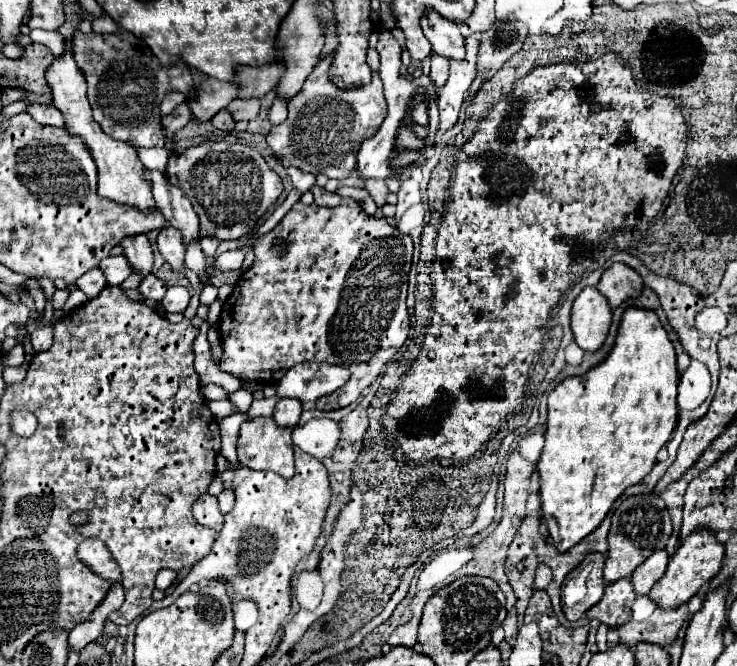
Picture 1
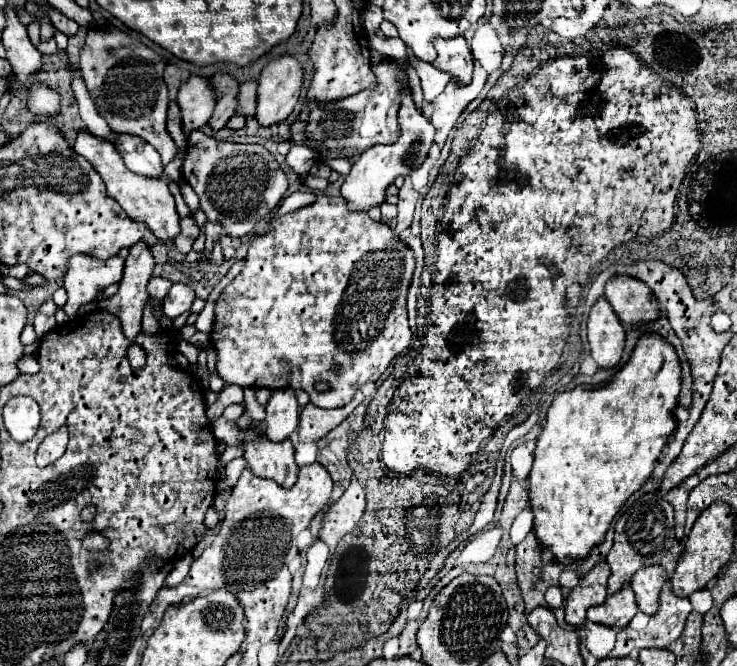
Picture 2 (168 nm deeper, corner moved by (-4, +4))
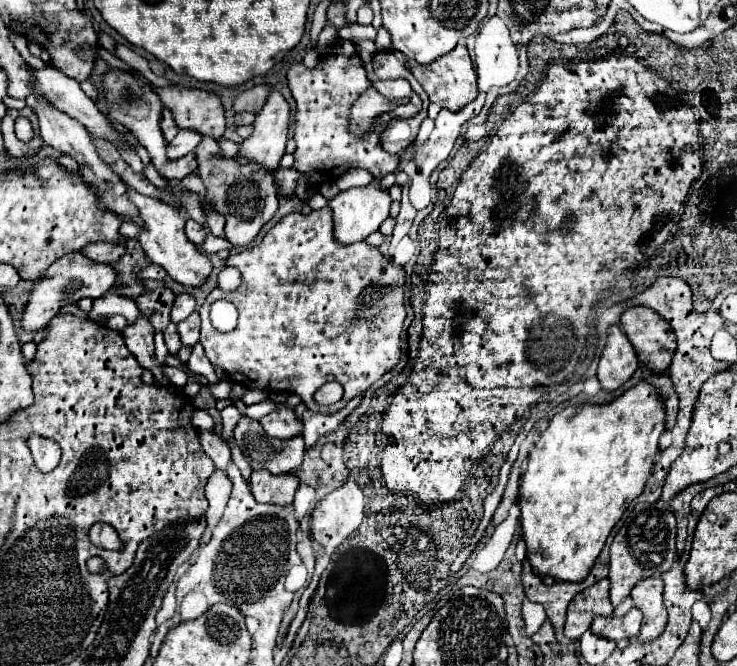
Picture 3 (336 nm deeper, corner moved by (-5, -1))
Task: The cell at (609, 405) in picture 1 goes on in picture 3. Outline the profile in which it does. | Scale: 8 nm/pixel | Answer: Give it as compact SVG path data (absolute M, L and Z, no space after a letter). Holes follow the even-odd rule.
M645 379L617 399L603 405L569 405L555 413L529 453L529 467L521 477L519 505L521 531L527 543L527 559L537 575L579 583L599 557L611 529L633 499L643 493L659 453L659 437L665 431L665 399Z

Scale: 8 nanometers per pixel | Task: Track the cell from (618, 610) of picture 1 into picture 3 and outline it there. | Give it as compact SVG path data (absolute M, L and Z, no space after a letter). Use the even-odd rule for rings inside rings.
M631 607L623 617L611 615L611 617L595 617L591 623L591 631L607 637L611 641L631 639L633 635L639 635L641 627L641 611L637 607Z

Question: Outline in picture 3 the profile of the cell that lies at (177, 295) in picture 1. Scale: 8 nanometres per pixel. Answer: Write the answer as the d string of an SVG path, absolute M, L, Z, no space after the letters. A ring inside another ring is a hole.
M181 293L175 297L173 309L171 309L171 321L179 323L179 321L187 319L193 311L195 311L195 297L189 293Z

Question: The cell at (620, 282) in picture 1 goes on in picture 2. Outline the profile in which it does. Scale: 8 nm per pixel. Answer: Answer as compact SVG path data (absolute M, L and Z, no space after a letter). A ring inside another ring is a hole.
M614 276L606 284L606 300L626 328L660 318L658 300L652 296L652 290L630 276Z

